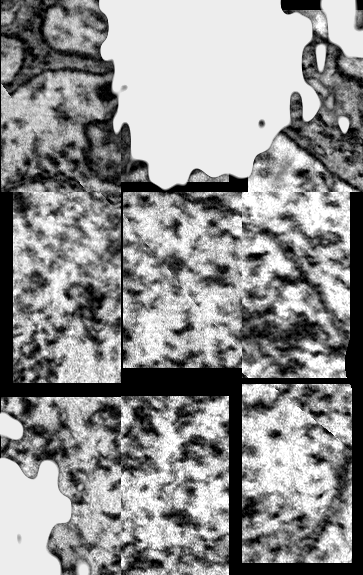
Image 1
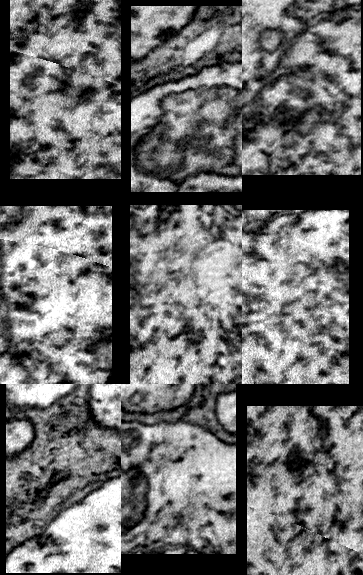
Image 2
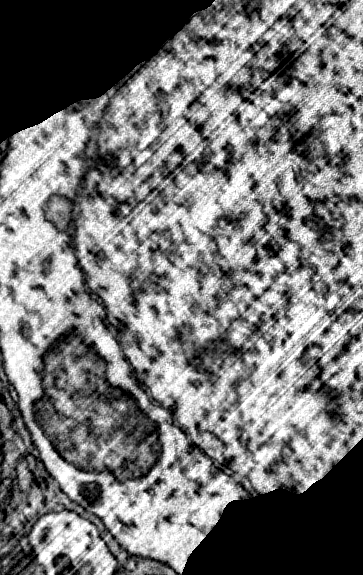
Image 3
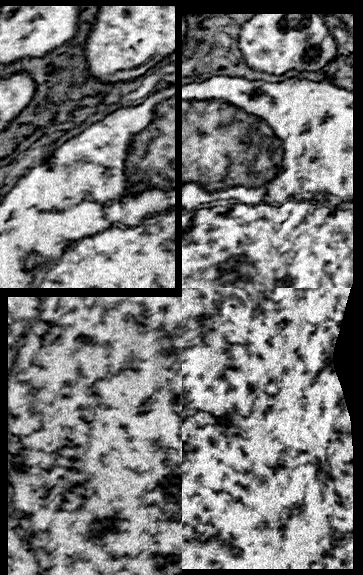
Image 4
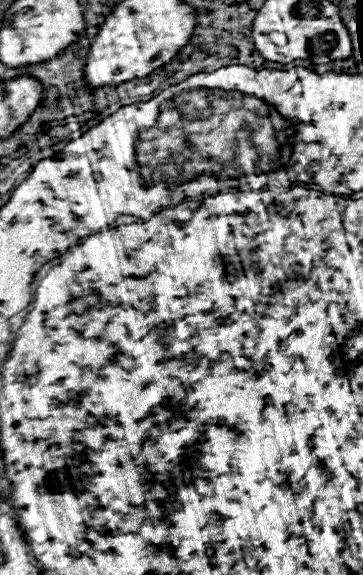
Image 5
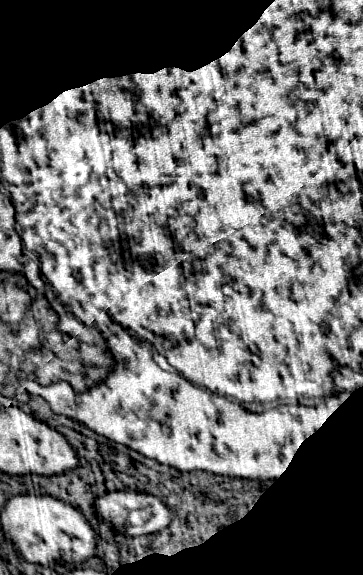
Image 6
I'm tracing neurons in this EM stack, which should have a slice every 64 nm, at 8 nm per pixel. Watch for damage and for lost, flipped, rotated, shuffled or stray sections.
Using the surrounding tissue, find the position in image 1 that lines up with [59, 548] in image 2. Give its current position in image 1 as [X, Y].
[311, 189]

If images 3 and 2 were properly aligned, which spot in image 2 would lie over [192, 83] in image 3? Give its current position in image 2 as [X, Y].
[47, 264]

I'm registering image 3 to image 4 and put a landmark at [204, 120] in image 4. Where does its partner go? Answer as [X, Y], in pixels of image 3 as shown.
[74, 437]

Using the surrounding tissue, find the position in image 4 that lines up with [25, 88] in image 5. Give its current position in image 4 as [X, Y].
[18, 94]

